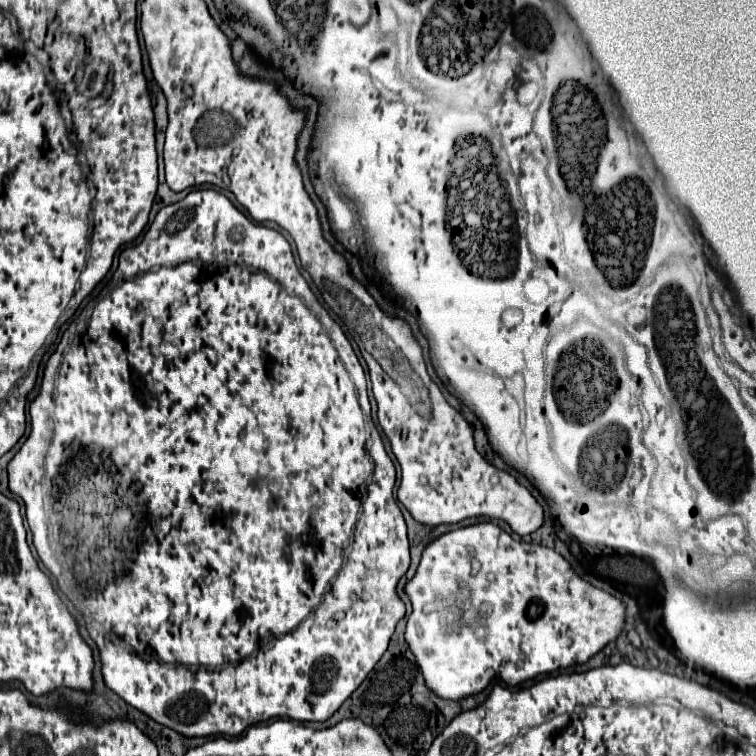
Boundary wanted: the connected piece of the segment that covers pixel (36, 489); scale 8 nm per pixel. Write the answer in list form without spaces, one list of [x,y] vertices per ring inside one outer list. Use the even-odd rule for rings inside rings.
[[[192,190],[184,200],[176,202],[176,204],[170,204],[170,206],[164,206],[156,214],[156,218],[150,224],[150,228],[146,230],[144,238],[138,244],[134,244],[132,248],[122,250],[120,268],[117,268],[112,280],[118,286],[106,298],[98,300],[98,304],[92,308],[92,314],[82,312],[80,319],[83,318],[84,320],[74,320],[70,324],[70,328],[66,330],[66,336],[64,336],[64,345],[58,345],[56,351],[49,358],[45,366],[40,392],[30,404],[30,434],[28,434],[24,446],[20,448],[20,452],[8,464],[10,490],[12,490],[12,494],[20,496],[24,506],[26,506],[26,518],[28,518],[28,526],[32,530],[32,542],[36,546],[36,552],[38,552],[40,560],[50,570],[50,574],[58,580],[58,588],[74,602],[74,606],[86,618],[88,634],[96,642],[98,652],[100,652],[104,684],[112,692],[116,692],[126,704],[134,706],[136,710],[144,712],[146,716],[150,716],[158,724],[164,724],[164,726],[168,726],[168,728],[172,728],[172,730],[176,730],[184,736],[228,734],[230,738],[236,738],[252,724],[268,722],[270,718],[284,718],[284,716],[292,718],[292,720],[298,720],[298,722],[324,722],[324,720],[328,720],[342,706],[342,702],[364,682],[364,678],[370,674],[370,670],[382,658],[382,654],[388,648],[390,636],[394,634],[396,622],[404,616],[404,604],[396,594],[396,584],[406,574],[406,570],[410,566],[407,525],[402,518],[402,512],[400,512],[396,500],[392,498],[394,482],[396,482],[394,464],[385,449],[376,449],[376,446],[384,448],[382,438],[380,438],[379,431],[372,422],[367,423],[367,421],[370,421],[367,413],[371,411],[371,404],[368,398],[365,372],[362,370],[348,338],[344,336],[342,328],[332,320],[326,310],[322,312],[320,302],[312,294],[304,276],[298,272],[294,255],[292,256],[292,244],[286,242],[287,239],[284,236],[288,232],[272,221],[256,223],[244,216],[224,194],[220,194],[216,190]],[[190,666],[198,666],[198,670],[192,672]]]

